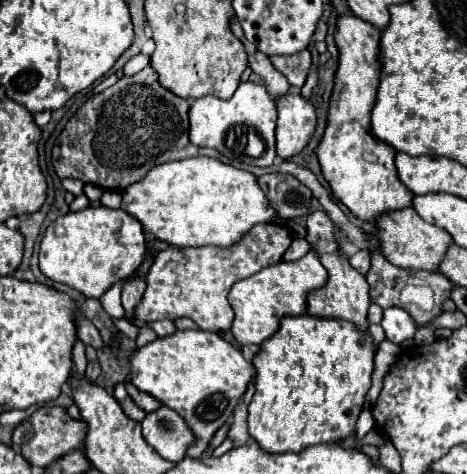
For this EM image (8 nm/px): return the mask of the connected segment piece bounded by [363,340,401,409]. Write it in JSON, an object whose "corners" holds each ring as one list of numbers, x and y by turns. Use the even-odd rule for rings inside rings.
{"corners":[[383,340,383,342,381,342,381,346,379,346,379,350,377,350,377,356,375,356,375,370,373,370,372,374,372,386,367,393,363,409,370,409,375,405,382,389,383,376,389,372,389,366,397,360,399,352,401,352,401,348,399,348,397,344,389,342,389,340]]}

